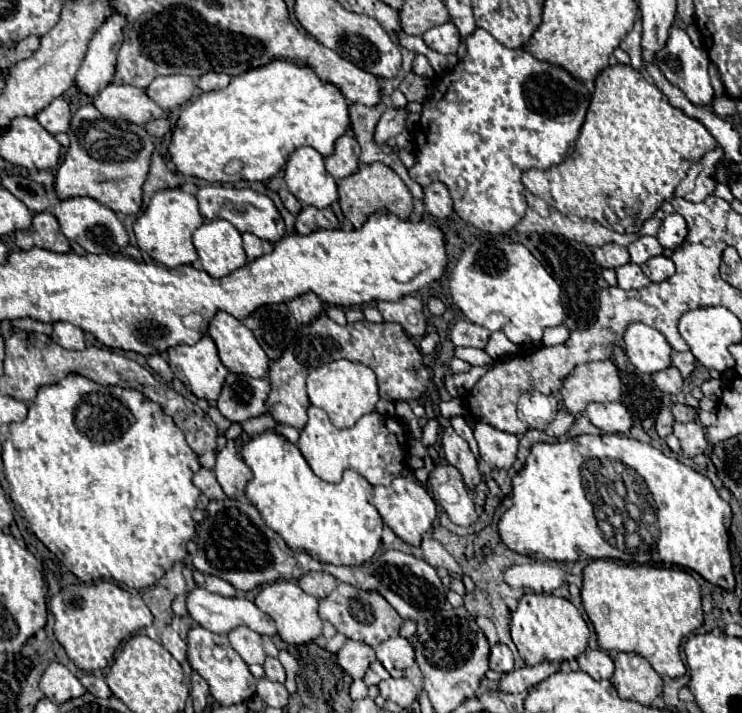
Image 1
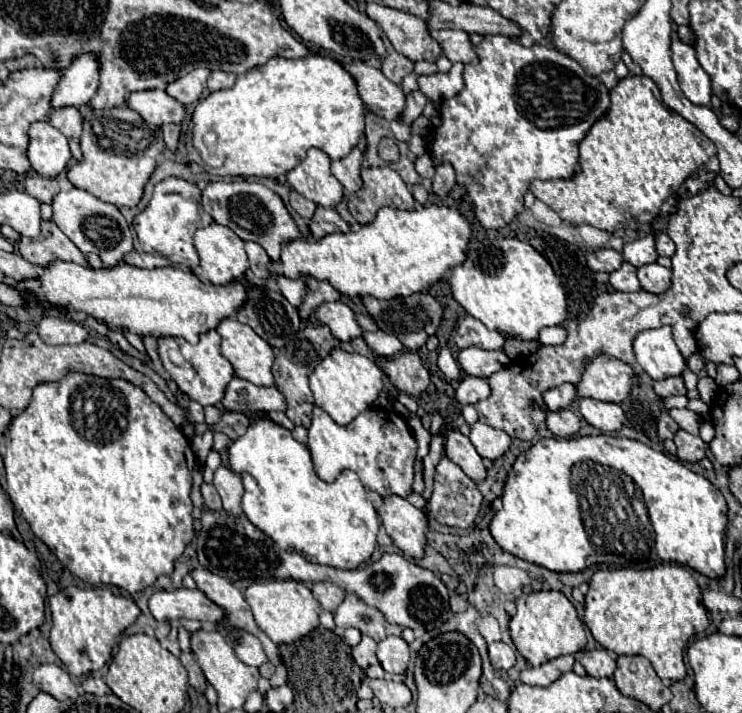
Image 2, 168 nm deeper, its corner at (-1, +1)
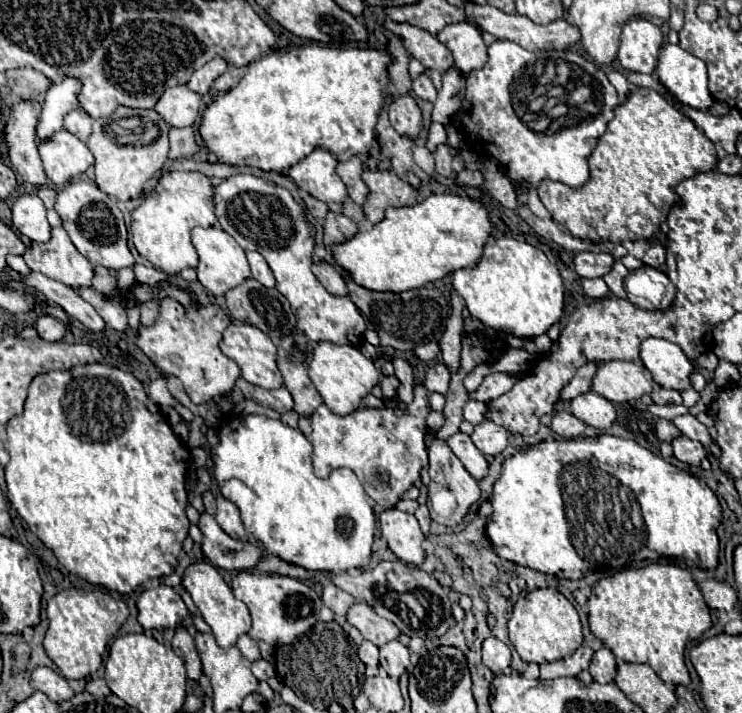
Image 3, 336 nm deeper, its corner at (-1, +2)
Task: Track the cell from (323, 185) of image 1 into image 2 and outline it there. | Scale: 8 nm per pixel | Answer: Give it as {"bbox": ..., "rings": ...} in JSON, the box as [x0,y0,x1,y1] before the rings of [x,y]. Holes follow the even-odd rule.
{"bbox":[287,148,343,208],"rings":[[[319,148],[307,152],[307,156],[287,174],[287,182],[301,196],[323,208],[335,208],[343,200],[343,186],[329,170],[329,156]]]}

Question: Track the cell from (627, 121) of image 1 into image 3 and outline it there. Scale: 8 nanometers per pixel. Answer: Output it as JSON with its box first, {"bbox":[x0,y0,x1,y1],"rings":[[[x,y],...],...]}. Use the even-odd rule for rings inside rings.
{"bbox":[537,89,717,243],"rings":[[[637,89],[629,95],[629,99],[615,109],[615,119],[609,123],[605,135],[599,139],[597,149],[593,151],[591,159],[591,179],[579,189],[567,187],[559,181],[541,181],[537,187],[539,199],[551,213],[551,217],[563,225],[573,237],[593,243],[623,243],[627,239],[635,241],[637,235],[627,229],[627,217],[639,213],[647,217],[651,223],[661,225],[667,221],[671,207],[675,207],[681,199],[675,193],[675,185],[687,177],[693,177],[701,171],[711,171],[717,165],[715,145],[699,133],[695,123],[675,109],[663,95],[655,89]]]}

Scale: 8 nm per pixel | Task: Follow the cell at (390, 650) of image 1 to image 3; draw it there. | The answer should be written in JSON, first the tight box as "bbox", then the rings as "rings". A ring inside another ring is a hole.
{"bbox":[379,641,409,677],"rings":[[[391,641],[379,649],[381,665],[389,673],[389,677],[399,677],[405,673],[409,665],[409,651],[399,641]]]}

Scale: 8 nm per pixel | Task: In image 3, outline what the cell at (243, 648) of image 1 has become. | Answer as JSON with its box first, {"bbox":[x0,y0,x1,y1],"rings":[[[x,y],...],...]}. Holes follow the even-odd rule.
{"bbox":[237,635,261,661],"rings":[[[241,635],[239,641],[237,641],[237,647],[239,651],[243,653],[243,657],[247,661],[257,661],[261,655],[259,655],[259,647],[257,647],[257,641],[253,641],[249,635]]]}

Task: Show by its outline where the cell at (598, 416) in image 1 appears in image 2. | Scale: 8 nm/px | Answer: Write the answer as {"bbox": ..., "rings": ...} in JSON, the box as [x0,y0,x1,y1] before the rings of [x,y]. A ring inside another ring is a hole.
{"bbox":[579,398,625,432],"rings":[[[581,398],[579,404],[581,416],[601,432],[619,432],[623,428],[625,414],[619,404],[599,402],[593,398]]]}

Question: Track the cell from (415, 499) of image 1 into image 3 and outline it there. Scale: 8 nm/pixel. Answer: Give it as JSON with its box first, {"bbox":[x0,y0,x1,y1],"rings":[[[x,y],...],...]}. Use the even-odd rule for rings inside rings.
{"bbox":[379,509,425,567],"rings":[[[387,509],[379,515],[379,527],[397,559],[415,567],[425,561],[425,551],[421,545],[423,533],[415,515],[399,509]]]}

